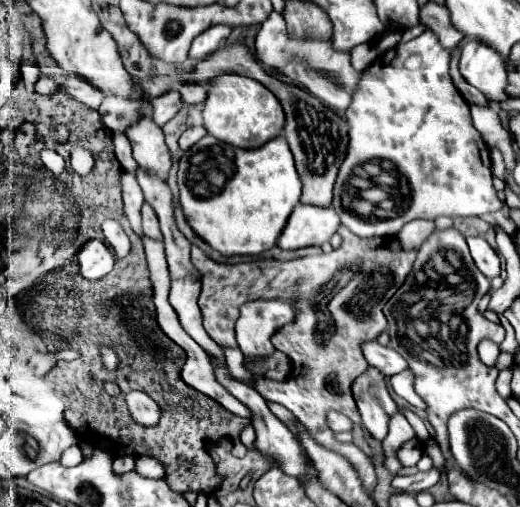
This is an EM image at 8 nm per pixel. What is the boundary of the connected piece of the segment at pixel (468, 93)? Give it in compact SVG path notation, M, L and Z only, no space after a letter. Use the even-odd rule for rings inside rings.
M451 52L451 78L453 78L453 84L457 86L457 90L463 94L463 98L471 104L471 106L489 106L489 100L473 86L469 86L465 82L465 78L461 78L459 70L457 70L457 64L459 64L459 58L455 58L455 52Z

